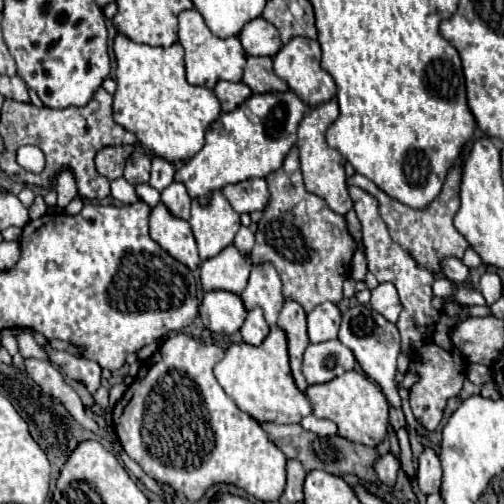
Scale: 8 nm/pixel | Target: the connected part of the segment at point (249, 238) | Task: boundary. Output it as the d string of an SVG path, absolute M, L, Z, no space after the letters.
M240 226L238 234L234 238L234 246L238 250L242 250L242 254L248 254L252 250L252 246L254 246L254 232L250 228L246 228L246 226Z

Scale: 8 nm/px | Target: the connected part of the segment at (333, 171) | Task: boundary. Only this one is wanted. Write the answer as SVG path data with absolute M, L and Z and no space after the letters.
M336 100L324 102L312 110L308 110L298 126L298 148L300 148L300 164L302 164L302 174L304 174L304 186L310 194L316 194L326 200L326 204L336 212L336 214L346 214L352 208L352 200L348 196L346 188L346 174L344 174L344 158L338 150L330 148L326 144L326 130L328 126L338 118L338 104Z

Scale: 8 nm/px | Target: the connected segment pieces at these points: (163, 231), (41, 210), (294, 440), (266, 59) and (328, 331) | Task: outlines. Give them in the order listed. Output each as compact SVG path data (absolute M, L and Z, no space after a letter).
M162 202L150 210L150 236L174 258L194 270L198 262L198 248L190 224L174 216Z
M37 196L34 200L33 207L31 206L28 209L29 218L31 220L38 219L42 217L47 212L47 205L42 196Z
M262 424L264 430L270 434L270 438L278 444L278 448L286 454L286 458L296 458L302 462L302 466L310 472L310 470L324 470L330 474L350 474L360 478L362 482L368 484L380 484L380 478L376 474L374 464L382 458L382 454L378 452L378 448L372 446L362 446L356 442L350 442L346 438L340 436L316 436L308 430L304 430L300 424Z
M248 56L242 82L246 82L254 92L260 92L260 94L288 88L288 84L274 74L270 56Z
M324 302L308 312L308 336L310 342L324 342L338 336L340 328L340 308L334 302Z

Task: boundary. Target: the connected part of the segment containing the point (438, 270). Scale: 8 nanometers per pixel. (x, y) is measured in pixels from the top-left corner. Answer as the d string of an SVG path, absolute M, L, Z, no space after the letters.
M462 154L456 158L456 162L452 164L450 172L446 174L446 180L442 184L442 190L440 194L422 210L416 210L416 208L410 208L398 200L394 200L392 196L388 196L384 190L380 190L372 180L368 180L366 176L362 174L354 174L348 178L348 186L360 186L362 190L374 194L378 198L378 204L380 204L380 216L384 218L386 226L388 226L388 232L390 232L390 238L404 250L408 252L416 264L432 274L442 274L442 260L444 258L458 258L462 260L464 258L464 252L470 248L468 240L454 228L452 220L454 220L454 214L458 212L458 206L460 206L460 198L458 198L458 186L460 186L460 176L462 176Z

